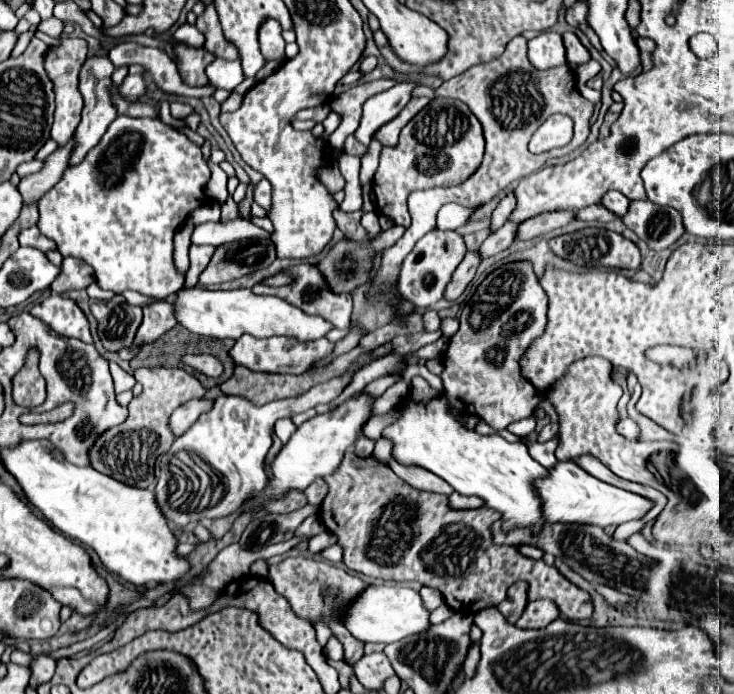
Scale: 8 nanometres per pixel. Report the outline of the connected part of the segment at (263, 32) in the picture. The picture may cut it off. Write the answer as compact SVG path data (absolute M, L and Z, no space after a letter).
M266 18L258 30L258 44L262 50L262 56L266 60L284 60L284 38L282 38L282 26L274 22L272 18Z

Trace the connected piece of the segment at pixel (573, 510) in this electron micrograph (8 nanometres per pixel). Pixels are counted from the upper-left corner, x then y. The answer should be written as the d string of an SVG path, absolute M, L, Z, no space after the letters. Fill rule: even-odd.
M558 462L548 472L546 478L536 482L536 490L540 498L544 498L544 512L548 522L574 522L574 524L592 524L608 528L608 526L620 526L630 520L640 520L654 506L654 502L644 496L596 480L582 468L574 466L574 462Z

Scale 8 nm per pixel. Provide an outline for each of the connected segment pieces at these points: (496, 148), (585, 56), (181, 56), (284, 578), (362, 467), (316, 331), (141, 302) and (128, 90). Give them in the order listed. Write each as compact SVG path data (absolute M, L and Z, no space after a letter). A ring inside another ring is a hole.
M514 36L504 54L492 62L478 64L468 68L464 74L454 76L442 86L434 90L434 98L454 98L462 100L464 104L470 106L474 116L480 120L484 128L484 138L486 138L486 154L484 162L480 168L462 184L454 188L430 188L422 192L414 192L408 198L408 208L412 216L410 228L404 232L404 236L384 252L382 258L382 268L380 276L376 278L376 284L380 282L390 282L398 278L398 266L402 264L402 258L414 248L414 244L430 230L436 226L436 214L444 204L456 202L464 208L480 208L488 204L492 198L496 198L508 184L540 170L546 160L566 156L574 152L580 144L586 142L588 132L590 132L590 116L594 110L594 104L588 102L576 88L576 78L574 72L568 66L556 66L550 70L532 70L530 62L526 62L526 38L524 36ZM554 112L566 114L574 120L574 138L568 146L554 148L544 154L532 154L528 150L528 140L534 134L534 130Z
M564 32L562 38L564 38L564 48L566 48L566 58L568 58L568 62L580 66L580 64L584 64L584 62L590 60L588 50L580 44L580 40L576 38L574 32Z
M176 42L174 56L176 56L178 72L188 86L208 86L210 84L210 80L206 76L206 66L216 60L216 56L212 52L208 52L204 46L194 48L194 46Z
M304 556L286 558L284 562L270 566L268 580L276 588L276 592L282 594L292 604L292 610L298 618L304 618L310 624L316 624L322 616L326 616L332 634L344 646L344 658L348 664L356 664L364 656L364 642L350 634L350 630L342 622L342 616L346 614L348 606L370 586L368 582L360 580L358 576L348 574L342 568L328 564L324 560L314 560L314 558L304 558Z
M348 450L342 466L326 476L328 494L322 500L322 524L338 538L338 544L344 548L344 564L350 570L362 572L372 578L394 580L394 582L420 582L440 590L446 604L456 612L468 612L474 604L474 614L488 606L498 606L506 598L506 590L518 582L526 580L530 584L528 598L548 598L556 602L558 610L570 620L590 618L594 612L592 598L586 590L572 584L564 578L554 566L544 564L544 560L532 560L524 556L518 546L496 546L490 536L490 524L500 518L500 514L488 506L468 510L468 534L466 534L466 510L450 508L448 496L434 494L426 490L414 490L402 478L398 478L390 466L382 464L374 456L356 456L354 450Z
M186 288L178 294L176 314L178 322L194 334L210 338L232 338L232 340L238 340L242 334L250 334L254 338L286 336L286 338L296 338L298 342L312 342L318 338L326 338L326 334L334 328L322 316L308 316L300 308L284 302L282 298L256 296L248 288L228 290L228 292Z
M126 290L124 292L124 298L126 298L126 302L128 304L136 304L136 306L146 306L146 304L152 304L152 302L156 302L156 298L150 298L150 296L144 296L144 294L140 294L140 292L132 292L132 290Z
M128 76L126 82L118 88L128 100L138 100L146 92L146 80L142 76Z

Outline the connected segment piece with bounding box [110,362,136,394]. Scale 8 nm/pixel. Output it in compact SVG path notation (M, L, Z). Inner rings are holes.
M110 362L110 374L114 378L114 386L116 386L116 392L118 394L124 392L124 390L130 390L136 384L134 376L128 374L128 372L124 372L116 362Z

